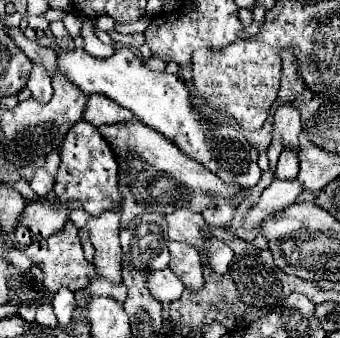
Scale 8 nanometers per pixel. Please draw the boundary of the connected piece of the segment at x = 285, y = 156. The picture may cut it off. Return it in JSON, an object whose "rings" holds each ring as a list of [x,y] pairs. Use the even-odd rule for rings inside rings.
{"rings":[[[284,150],[280,154],[274,176],[280,178],[280,180],[294,180],[296,174],[298,174],[298,156],[292,150]]]}

